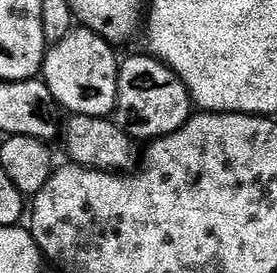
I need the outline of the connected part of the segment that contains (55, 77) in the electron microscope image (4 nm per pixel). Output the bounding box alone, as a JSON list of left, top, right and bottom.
[43,26,119,119]

